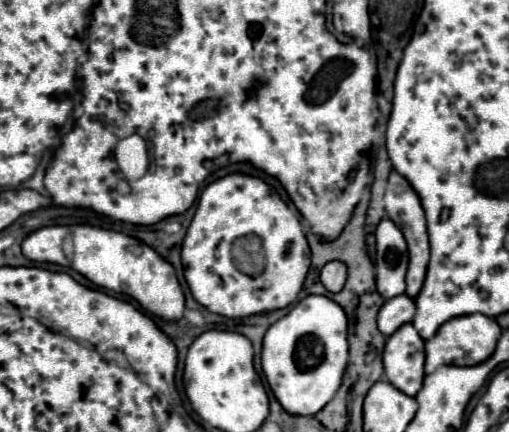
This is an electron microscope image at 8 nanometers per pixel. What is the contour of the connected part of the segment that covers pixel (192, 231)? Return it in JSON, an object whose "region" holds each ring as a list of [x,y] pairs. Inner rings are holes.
{"region":[[[243,173],[225,175],[203,189],[195,217],[187,229],[187,235],[183,239],[183,249],[181,249],[181,261],[183,261],[185,279],[191,289],[191,295],[209,311],[225,317],[247,317],[247,315],[283,309],[291,305],[303,287],[305,275],[311,265],[309,257],[311,257],[311,249],[297,215],[289,209],[285,201],[281,201],[279,193],[269,183],[265,183],[261,177],[243,175]],[[249,233],[255,233],[263,239],[263,247],[269,257],[267,267],[257,277],[243,275],[233,267],[233,261],[231,261],[231,243],[239,235],[249,235]]]}

